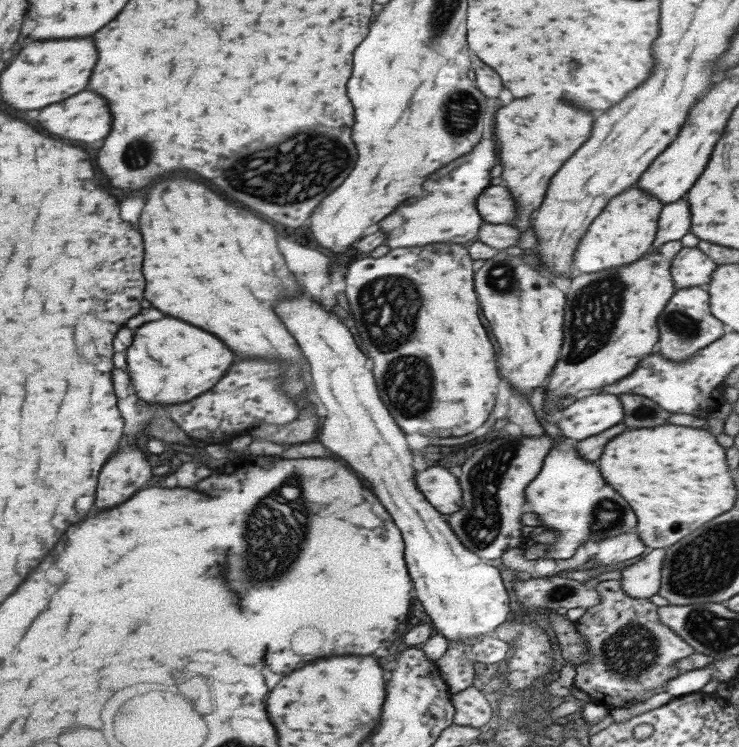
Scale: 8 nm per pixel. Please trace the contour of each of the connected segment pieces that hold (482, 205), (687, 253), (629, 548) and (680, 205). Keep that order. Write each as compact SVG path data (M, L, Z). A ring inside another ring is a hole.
M487 186L479 194L475 210L485 224L511 224L515 218L515 204L503 186Z
M681 248L675 254L669 272L675 290L689 290L689 288L705 288L711 282L715 270L717 264L701 250Z
M629 530L623 534L603 538L599 552L595 554L595 560L603 566L603 564L623 562L623 560L635 558L635 556L641 556L645 550L647 550L647 546L639 538L639 534L635 530Z
M685 200L667 204L659 212L659 224L657 224L657 236L649 248L647 254L657 252L659 246L667 242L679 242L683 234L687 234L689 228L689 212Z

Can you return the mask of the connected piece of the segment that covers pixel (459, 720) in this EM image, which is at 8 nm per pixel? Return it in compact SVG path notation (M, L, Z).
M471 686L455 696L451 696L451 704L455 708L453 724L457 726L471 726L471 728L481 728L491 720L491 706L483 698L483 692L477 686Z

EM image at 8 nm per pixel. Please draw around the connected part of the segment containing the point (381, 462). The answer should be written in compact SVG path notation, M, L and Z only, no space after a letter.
M299 296L277 302L275 314L279 314L309 362L313 392L325 408L319 442L371 482L375 496L401 530L413 596L431 618L435 632L453 646L493 636L509 616L509 596L499 576L501 566L489 564L467 550L451 532L445 518L413 486L413 456L407 450L403 432L379 398L373 370L367 368L369 356L357 350L341 320L337 316L333 318L333 314L313 300Z

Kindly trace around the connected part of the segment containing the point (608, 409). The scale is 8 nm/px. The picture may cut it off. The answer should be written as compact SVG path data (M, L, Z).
M599 394L579 398L559 412L557 426L571 442L583 442L605 428L611 428L623 420L619 398L613 394Z

